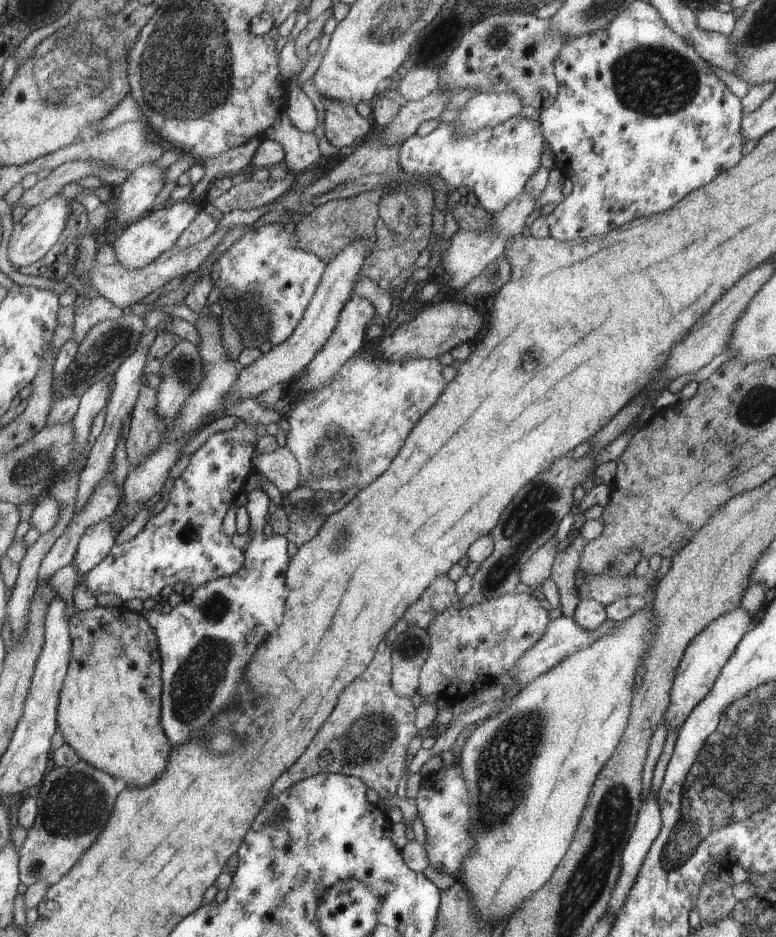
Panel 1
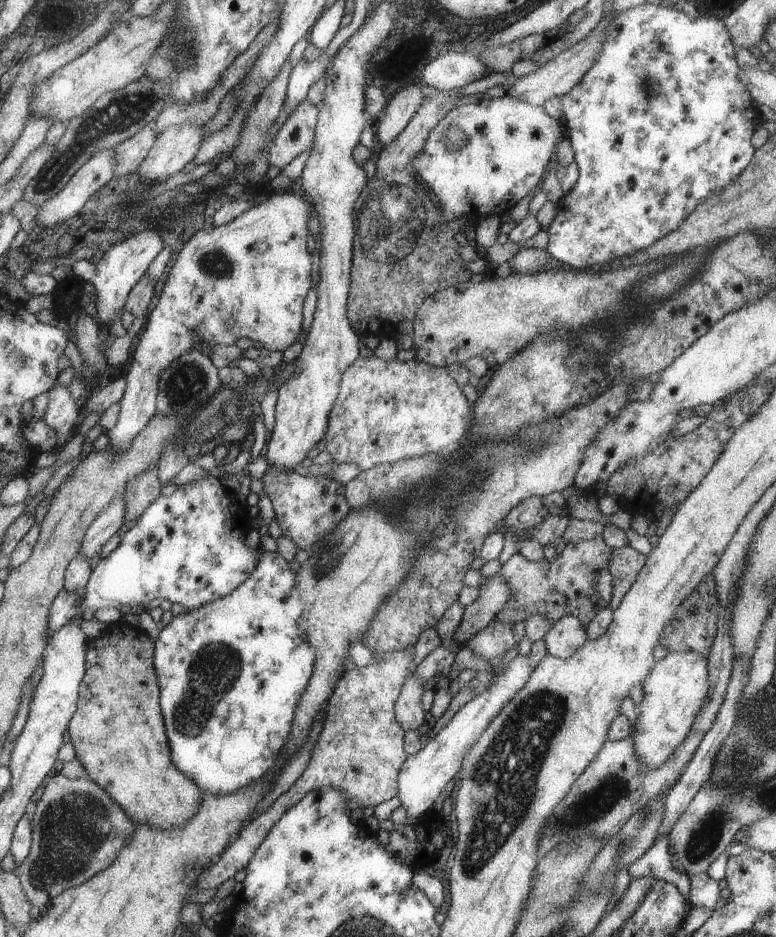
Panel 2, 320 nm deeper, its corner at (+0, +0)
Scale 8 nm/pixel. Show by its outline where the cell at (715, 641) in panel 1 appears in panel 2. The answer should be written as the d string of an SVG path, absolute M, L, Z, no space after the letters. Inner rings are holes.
M694 651L668 653L641 682L644 695L636 706L637 717L631 727L631 739L635 755L642 764L651 769L660 768L683 744L710 691L709 674L707 657Z

